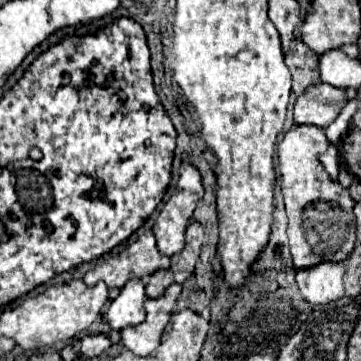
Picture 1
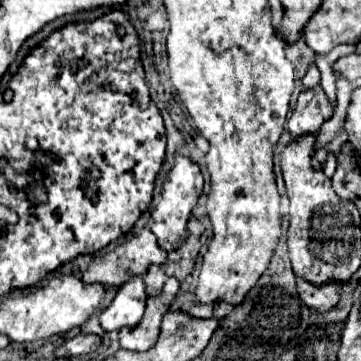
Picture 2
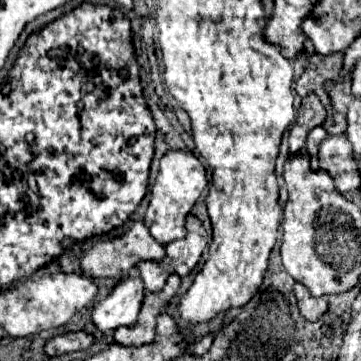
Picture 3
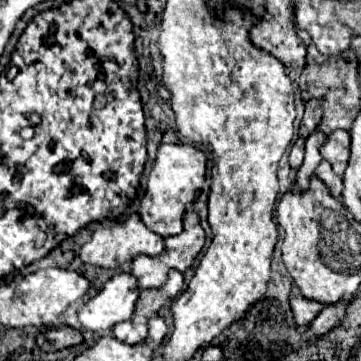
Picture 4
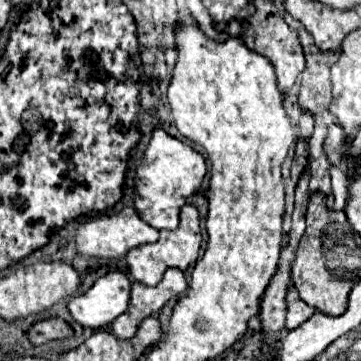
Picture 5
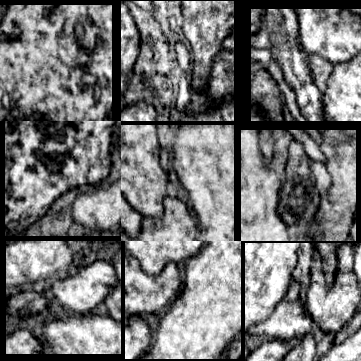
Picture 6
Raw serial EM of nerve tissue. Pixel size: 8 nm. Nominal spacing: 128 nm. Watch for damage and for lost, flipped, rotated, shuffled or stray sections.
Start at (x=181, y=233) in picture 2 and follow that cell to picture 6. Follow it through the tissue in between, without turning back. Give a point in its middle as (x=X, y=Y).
(x=133, y=148)

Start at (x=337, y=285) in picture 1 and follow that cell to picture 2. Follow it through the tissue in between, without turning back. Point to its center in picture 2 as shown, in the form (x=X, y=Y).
(x=320, y=300)

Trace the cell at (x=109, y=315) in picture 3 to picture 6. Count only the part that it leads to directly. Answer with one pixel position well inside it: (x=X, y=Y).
(x=82, y=294)

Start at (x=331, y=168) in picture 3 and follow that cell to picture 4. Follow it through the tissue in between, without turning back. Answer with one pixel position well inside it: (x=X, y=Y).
(x=336, y=152)

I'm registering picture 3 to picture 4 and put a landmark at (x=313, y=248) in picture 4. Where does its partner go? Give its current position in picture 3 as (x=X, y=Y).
(x=313, y=248)

